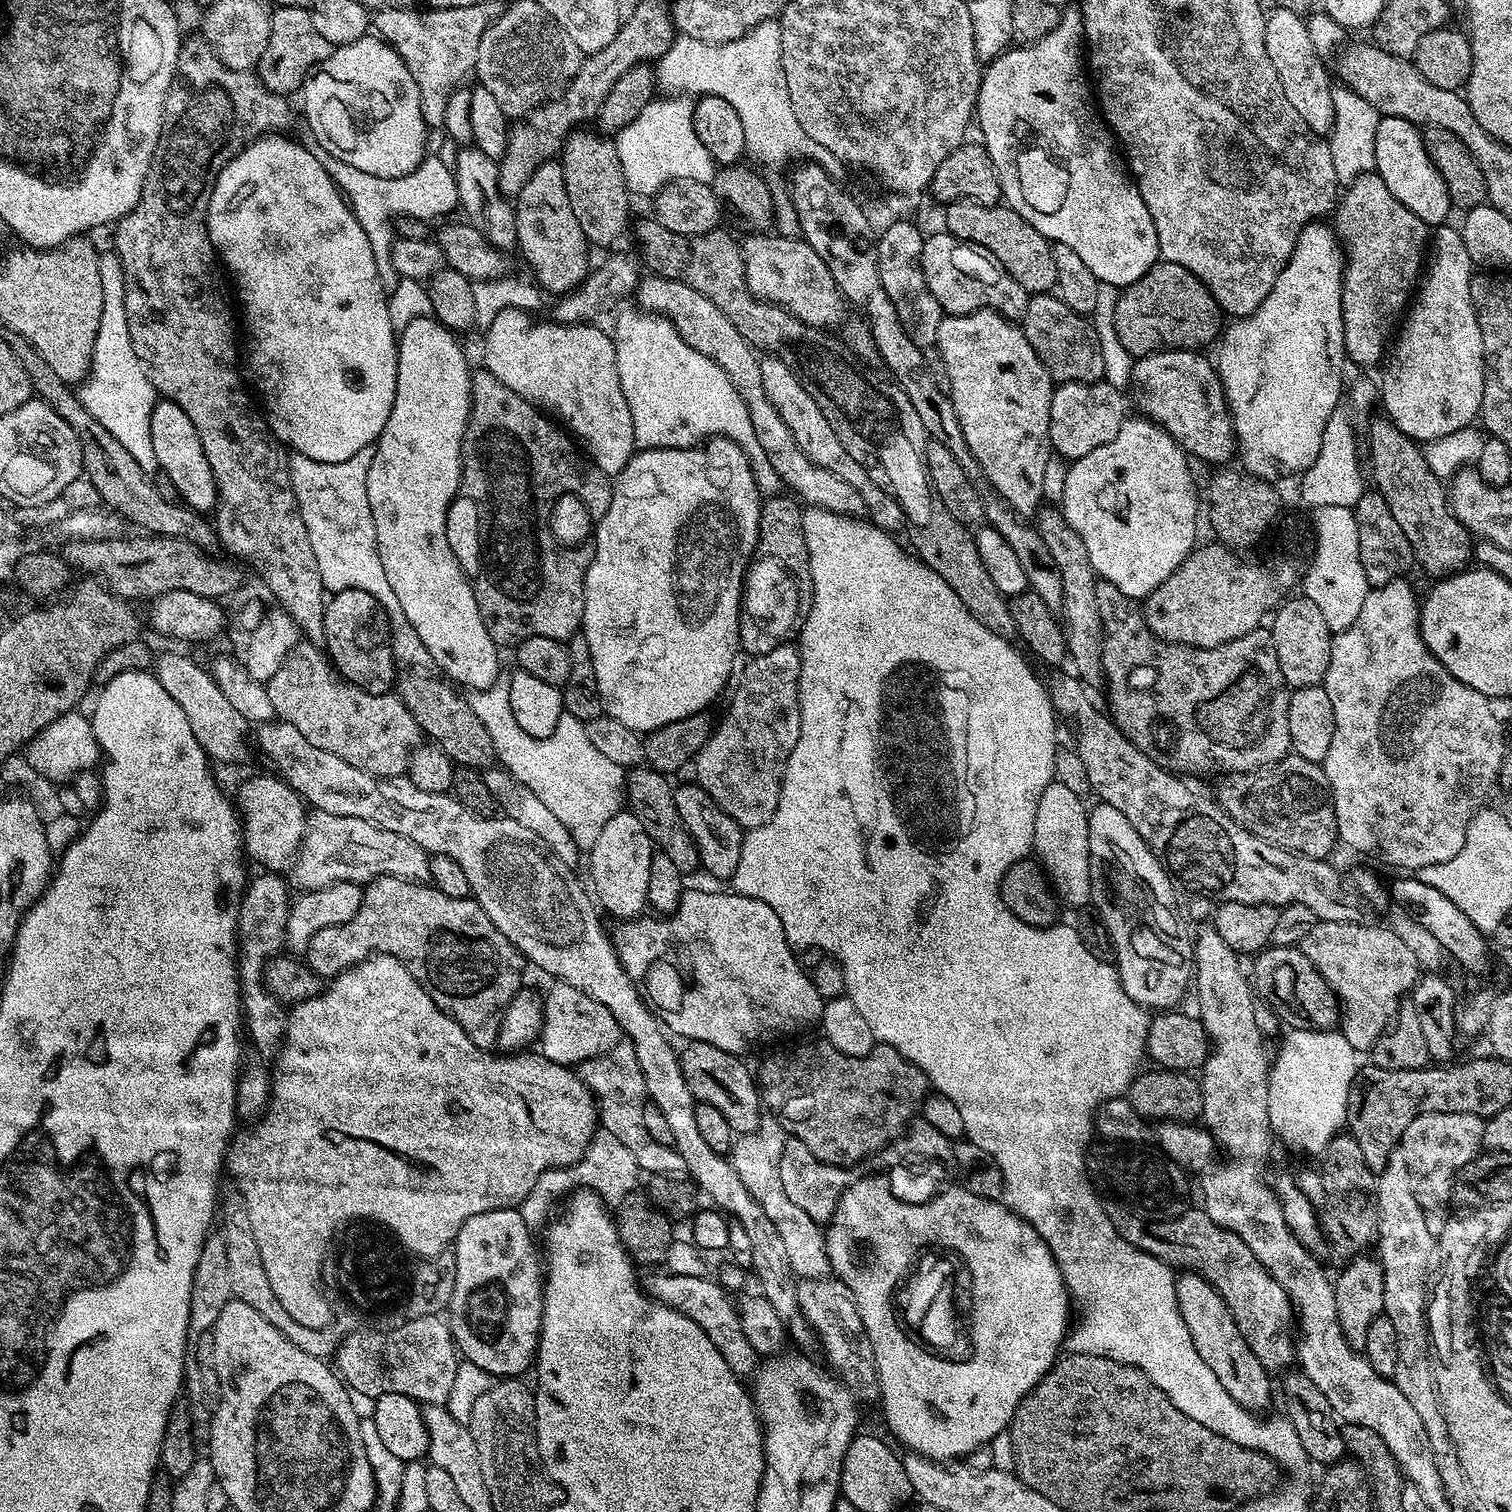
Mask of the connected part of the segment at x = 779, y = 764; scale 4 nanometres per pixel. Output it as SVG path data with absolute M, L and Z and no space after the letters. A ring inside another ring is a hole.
M789 642L761 656L753 656L747 662L749 664L736 684L736 693L732 696L732 705L724 721L715 725L712 737L706 746L702 746L694 761L698 768L696 783L706 789L712 801L719 804L721 810L730 814L730 818L738 821L745 830L762 826L774 814L782 790L784 771L798 742L800 707L796 704L788 706L788 694L795 695L800 683L800 649L795 643Z

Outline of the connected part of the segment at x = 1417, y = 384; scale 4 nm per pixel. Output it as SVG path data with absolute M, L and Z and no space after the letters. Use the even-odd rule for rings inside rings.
M1456 226L1448 227L1437 227L1431 237L1426 275L1407 313L1408 321L1406 316L1403 321L1404 329L1402 329L1403 324L1399 329L1400 341L1397 342L1396 349L1394 344L1387 357L1388 369L1384 372L1384 388L1382 384L1382 404L1384 400L1384 408L1388 411L1385 412L1387 419L1391 420L1398 430L1402 430L1402 434L1417 442L1441 440L1443 436L1467 429L1471 425L1468 423L1471 420L1475 421L1480 415L1480 403L1484 393L1482 330L1478 330L1478 318L1474 310L1474 302L1470 298L1474 263L1467 253L1461 229Z

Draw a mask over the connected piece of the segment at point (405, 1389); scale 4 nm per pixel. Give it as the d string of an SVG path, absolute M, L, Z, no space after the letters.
M433 1314L404 1320L389 1332L350 1333L337 1343L334 1367L352 1392L373 1397L406 1394L421 1405L447 1405L456 1384L456 1360L458 1349L447 1319Z

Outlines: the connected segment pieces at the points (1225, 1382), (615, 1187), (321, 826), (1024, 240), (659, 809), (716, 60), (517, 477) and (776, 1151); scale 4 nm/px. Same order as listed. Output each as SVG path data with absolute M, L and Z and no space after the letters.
M1188 1270L1176 1281L1176 1301L1180 1307L1182 1318L1186 1322L1186 1330L1190 1330L1194 1350L1198 1350L1202 1362L1206 1362L1206 1366L1210 1366L1210 1370L1214 1370L1214 1374L1218 1374L1218 1382L1222 1382L1222 1386L1226 1386L1230 1396L1243 1408L1261 1410L1260 1408L1266 1407L1272 1392L1274 1396L1274 1384L1272 1388L1271 1382L1268 1381L1270 1373L1267 1368L1262 1366L1262 1362L1258 1362L1258 1358L1254 1358L1254 1350L1250 1350L1246 1338L1242 1338L1242 1330L1238 1330L1238 1322L1235 1321L1235 1316L1230 1306L1222 1298L1220 1291L1213 1284L1208 1283L1203 1276Z
M598 1132L589 1144L588 1151L584 1153L583 1160L572 1164L568 1168L552 1168L544 1171L531 1188L530 1194L519 1205L525 1221L529 1225L536 1226L542 1221L551 1210L554 1202L562 1195L565 1196L573 1190L584 1189L596 1193L607 1205L616 1206L626 1194L637 1189L636 1184L640 1177L640 1169L637 1166L637 1159L622 1142L618 1142L613 1135L605 1132Z
M317 811L315 814L309 815L306 820L307 824L307 832L304 838L303 844L300 846L299 852L296 853L294 857L294 863L291 865L292 868L292 876L291 879L294 881L296 879L297 889L300 890L311 890L314 888L325 888L326 886L330 886L331 884L337 884L339 880L349 880L350 882L354 882L358 885L365 885L369 880L373 880L374 878L378 878L379 876L403 876L405 880L414 880L417 882L424 882L429 879L430 874L430 862L428 861L429 853L425 852L424 849L420 848L414 842L410 842L406 838L402 838L402 834L394 834L390 830L386 830L385 828L380 828L376 824L371 824L370 822L366 822L362 818L354 818L353 816L330 816L327 812Z
M954 200L943 211L943 227L951 236L957 236L967 244L974 244L989 252L1008 271L1010 278L1014 278L1014 282L1018 282L1018 286L1022 286L1029 294L1052 292L1055 289L1058 270L1054 268L1052 244L1026 218L1019 216L1012 208L1000 204L980 204L976 200Z
M633 766L627 769L626 804L630 811L641 820L653 845L659 851L665 852L682 874L689 874L688 872L701 867L698 846L680 817L673 781L665 773L657 772L655 768L647 766Z
M779 23L760 24L742 38L725 44L712 44L686 35L677 35L670 50L666 50L666 54L654 68L656 83L661 93L668 94L671 88L676 88L676 80L680 80L680 60L700 60L700 80L704 80L708 88L716 88L716 96L726 98L726 102L730 102L734 110L738 110L738 118L742 118L744 147L747 155L753 156L751 157L753 161L761 160L764 164L788 164L791 160L798 160L796 162L815 162L827 170L837 167L838 161L834 158L834 154L818 146L818 142L814 142L814 138L810 138L806 130L802 130L802 122L798 122L798 117L794 114L794 106L790 102L790 90L786 84L786 74L782 68L782 38Z
M487 370L479 371L472 372L472 409L468 415L468 425L464 427L460 491L453 496L452 505L448 507L448 541L454 550L454 558L458 558L460 569L466 573L472 584L482 622L486 622L486 630L497 645L515 646L531 636L567 641L569 636L575 636L581 631L584 623L586 570L594 558L596 525L610 506L614 484L605 472L598 470L598 466L588 459L578 447L577 441L563 427L555 428L551 424L553 421L541 409L526 398L514 394L514 390L510 390L510 386L500 382L494 374Z
M765 1115L755 1132L749 1132L741 1142L733 1143L730 1159L738 1178L750 1190L750 1194L762 1206L766 1212L766 1218L778 1228L778 1235L782 1243L786 1245L786 1258L790 1258L790 1266L793 1273L800 1280L822 1280L832 1272L830 1258L826 1254L826 1242L821 1225L814 1223L810 1214L802 1210L790 1198L786 1196L786 1190L782 1190L782 1174L780 1163L782 1162L782 1150L786 1139L786 1128L775 1115Z

